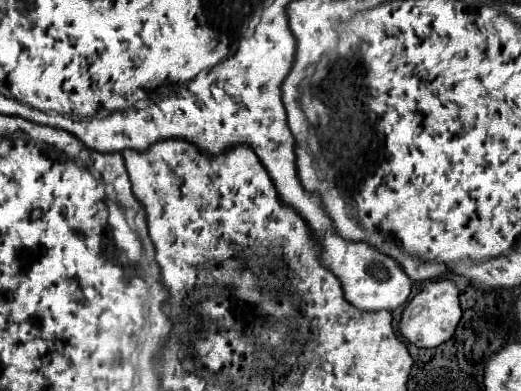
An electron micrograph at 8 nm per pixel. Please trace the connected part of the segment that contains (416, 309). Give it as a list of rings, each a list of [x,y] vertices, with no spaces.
[[[448,279],[430,281],[422,289],[422,293],[418,293],[406,305],[406,309],[402,313],[402,319],[398,323],[398,331],[408,343],[412,343],[416,347],[422,347],[422,349],[432,349],[432,347],[442,345],[444,341],[448,341],[454,335],[454,329],[456,329],[460,317],[462,317],[462,311],[460,311],[456,285]]]

